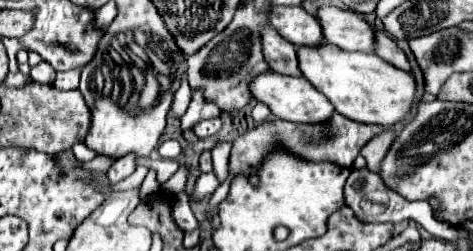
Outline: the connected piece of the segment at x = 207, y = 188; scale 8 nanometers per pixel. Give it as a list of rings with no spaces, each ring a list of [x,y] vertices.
[[[213,172],[211,174],[201,174],[199,176],[199,180],[197,180],[197,184],[195,184],[195,198],[197,200],[201,200],[201,198],[209,198],[213,192],[215,192],[215,188],[217,188],[219,184],[217,184],[217,176],[213,176]]]

